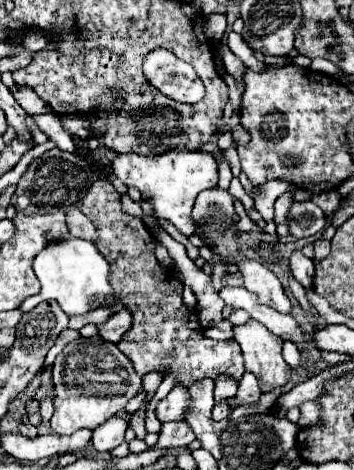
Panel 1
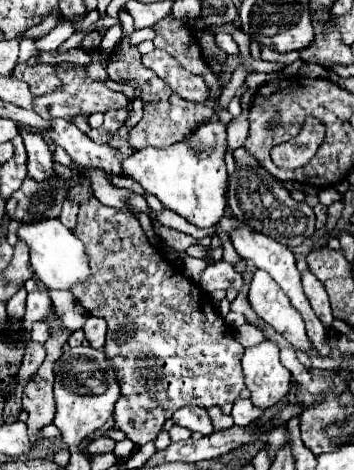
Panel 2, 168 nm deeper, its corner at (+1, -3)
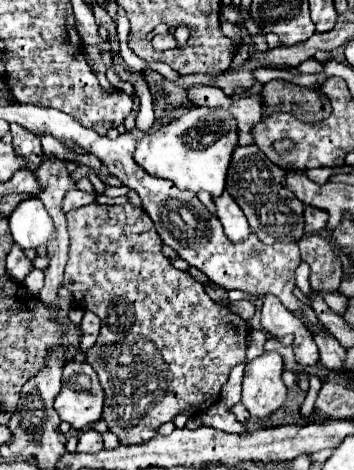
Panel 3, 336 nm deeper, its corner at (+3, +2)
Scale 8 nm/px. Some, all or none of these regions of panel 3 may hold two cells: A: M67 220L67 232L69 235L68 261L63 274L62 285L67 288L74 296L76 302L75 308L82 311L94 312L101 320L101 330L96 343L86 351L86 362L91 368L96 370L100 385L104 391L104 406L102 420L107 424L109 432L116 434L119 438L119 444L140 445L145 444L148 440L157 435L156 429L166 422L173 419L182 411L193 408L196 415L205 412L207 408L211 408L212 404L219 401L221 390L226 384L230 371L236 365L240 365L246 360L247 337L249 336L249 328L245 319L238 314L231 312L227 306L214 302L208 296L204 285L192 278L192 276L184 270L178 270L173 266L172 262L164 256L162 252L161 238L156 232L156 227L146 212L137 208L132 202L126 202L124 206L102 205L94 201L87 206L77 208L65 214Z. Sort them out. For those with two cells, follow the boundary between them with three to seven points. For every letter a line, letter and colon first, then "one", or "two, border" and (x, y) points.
A: one

